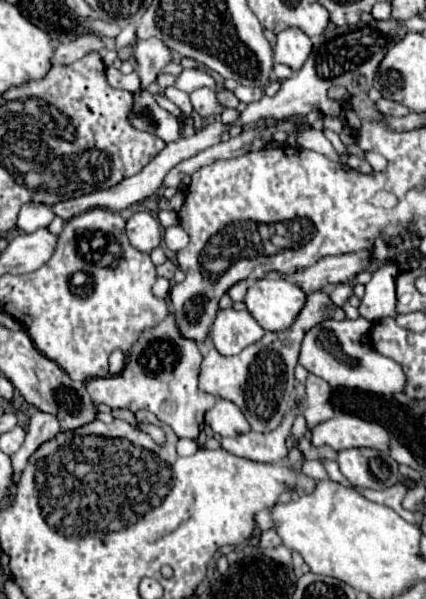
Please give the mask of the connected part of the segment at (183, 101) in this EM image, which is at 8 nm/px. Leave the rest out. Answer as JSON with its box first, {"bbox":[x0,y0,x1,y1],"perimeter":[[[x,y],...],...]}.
{"bbox":[164,87,192,121],"perimeter":[[[168,87],[168,89],[164,91],[164,95],[166,95],[176,107],[180,107],[180,109],[188,115],[188,121],[192,121],[192,119],[190,119],[190,115],[192,115],[192,103],[190,103],[190,95],[188,95],[188,93],[184,93],[184,91],[176,89],[176,87]]]}

